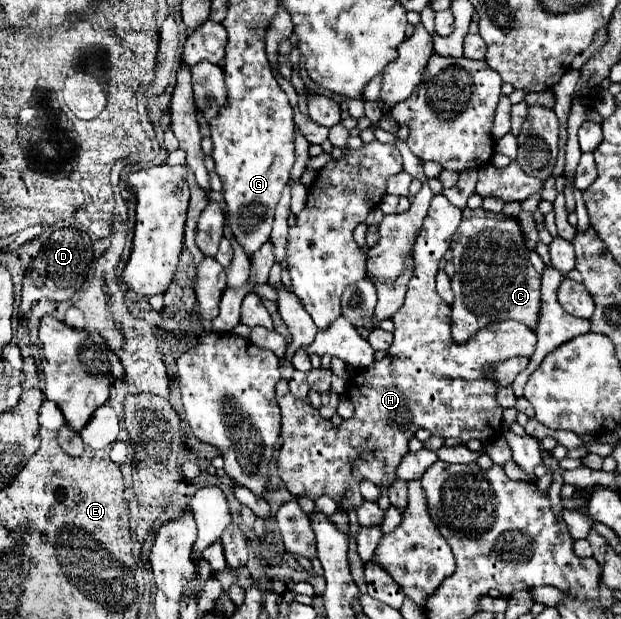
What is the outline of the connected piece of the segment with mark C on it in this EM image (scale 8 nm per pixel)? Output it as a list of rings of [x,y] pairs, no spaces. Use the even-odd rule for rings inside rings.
[[[463,209],[459,231],[451,239],[455,275],[451,277],[455,301],[451,305],[451,335],[455,343],[465,343],[475,331],[493,321],[515,319],[529,329],[537,327],[541,311],[541,275],[529,261],[519,223],[485,209]]]

